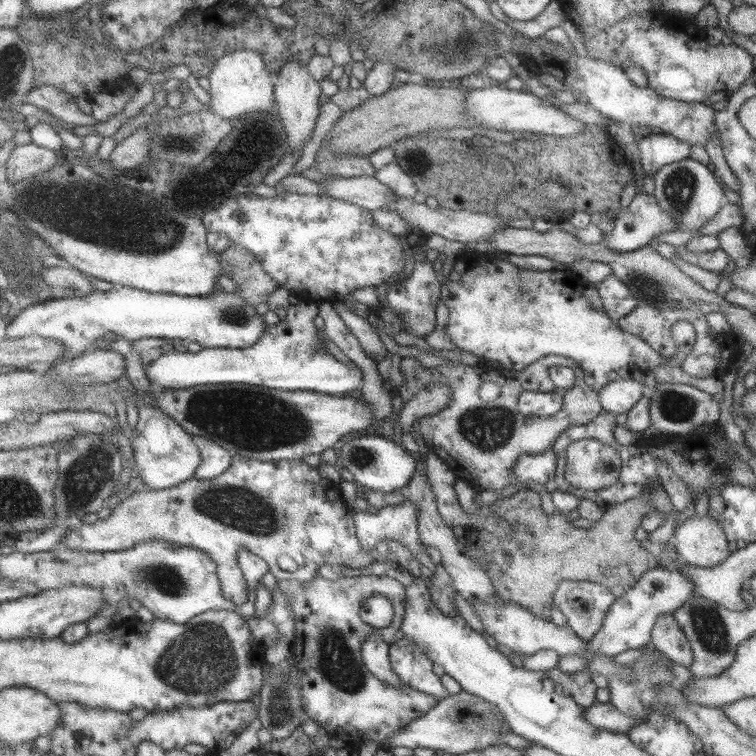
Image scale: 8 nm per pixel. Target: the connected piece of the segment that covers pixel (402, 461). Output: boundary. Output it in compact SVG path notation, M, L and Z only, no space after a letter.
M363 436L348 441L342 450L343 467L348 468L354 475L355 480L371 490L384 490L384 492L396 492L400 488L406 490L408 484L414 480L416 472L416 454L409 452L406 447L396 444L394 440L384 438L384 436Z

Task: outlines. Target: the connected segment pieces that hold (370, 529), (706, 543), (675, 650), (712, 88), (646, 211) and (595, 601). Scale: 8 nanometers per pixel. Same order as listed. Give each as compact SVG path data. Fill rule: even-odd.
M410 498L404 503L383 508L376 514L356 510L358 537L364 543L364 549L376 551L380 542L393 539L410 549L420 564L434 570L434 562L428 556L424 542L420 540L416 514L418 511Z
M710 514L686 519L675 530L674 542L682 560L696 567L716 566L731 553L723 526Z
M673 613L661 614L651 631L651 645L675 664L690 670L693 662L692 648Z
M640 12L622 18L606 30L586 27L582 31L588 56L612 62L614 65L618 65L617 61L620 61L618 66L624 70L632 64L640 65L646 71L647 86L674 100L707 105L728 100L755 71L754 56L746 49L735 44L709 44L704 28L687 21L676 12Z
M637 193L628 211L615 218L612 231L602 232L602 239L605 239L606 247L614 251L635 251L654 242L663 232L680 230L675 220L660 207L653 195Z
M562 580L554 590L554 602L568 619L568 627L586 642L603 626L616 596L609 588L592 581Z

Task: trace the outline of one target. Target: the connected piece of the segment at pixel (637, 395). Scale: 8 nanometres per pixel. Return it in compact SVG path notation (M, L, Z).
M632 378L608 382L599 392L601 407L613 416L627 414L628 411L647 393L638 380Z

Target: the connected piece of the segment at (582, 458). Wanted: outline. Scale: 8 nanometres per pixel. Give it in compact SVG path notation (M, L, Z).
M596 439L571 442L566 450L565 479L574 487L600 490L612 486L620 476L623 461L611 445Z

